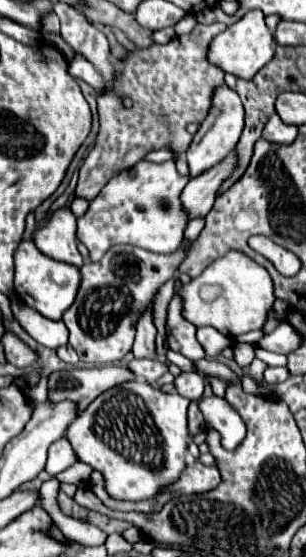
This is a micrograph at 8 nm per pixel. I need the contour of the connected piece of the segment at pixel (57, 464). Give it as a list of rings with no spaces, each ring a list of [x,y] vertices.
[[[60,437],[58,441],[54,441],[54,445],[50,445],[48,449],[48,463],[46,463],[46,473],[48,475],[58,475],[64,469],[72,467],[78,461],[78,457],[74,457],[74,449],[72,445],[66,441],[66,437]]]

